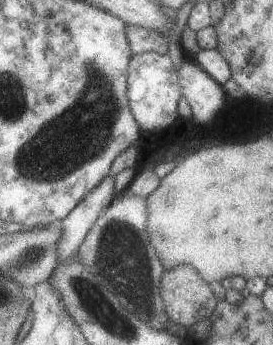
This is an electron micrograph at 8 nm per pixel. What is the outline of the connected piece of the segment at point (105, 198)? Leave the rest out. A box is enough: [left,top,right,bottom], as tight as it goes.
[58,175,119,263]

